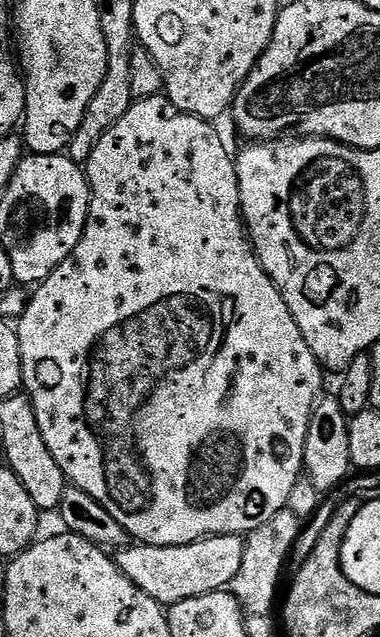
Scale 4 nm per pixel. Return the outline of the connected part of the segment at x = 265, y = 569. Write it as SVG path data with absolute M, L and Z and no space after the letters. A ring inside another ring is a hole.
M289 510L277 512L276 515L264 526L249 533L245 537L246 549L244 550L243 561L240 562L240 570L236 578L231 582L229 592L238 599L246 616L260 614L270 616L273 613L274 599L278 596L278 583L282 580L282 571L286 568L286 559L302 532L303 521L296 514Z

